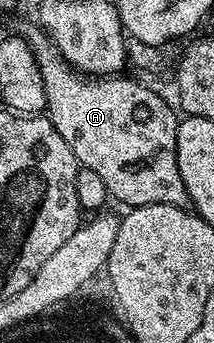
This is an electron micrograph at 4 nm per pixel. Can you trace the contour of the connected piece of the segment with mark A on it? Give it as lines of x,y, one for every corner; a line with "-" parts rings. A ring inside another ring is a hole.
42,28
34,29
29,32
26,31
25,37
28,44
33,48
33,56
37,56
37,68
41,68
41,81
45,83
45,100
47,101
45,116
53,124
53,128
57,128
57,133
61,135
61,140
65,140
65,144
69,144
69,148
73,152
76,160
79,161
80,167
89,172
97,172
97,176
101,176
101,181
105,184
108,195
114,201
116,198
117,201
124,202
124,207
134,208
137,206
148,206
149,204
169,204
170,206
190,207
191,198
187,194
185,180
181,180
181,170
177,168
177,128
179,127
180,119
178,117
175,118
175,114
177,115
176,107
172,103
171,107
157,91
150,90
145,83
138,82
135,78
80,74
79,71
73,69
61,56
59,49
51,42
51,37

